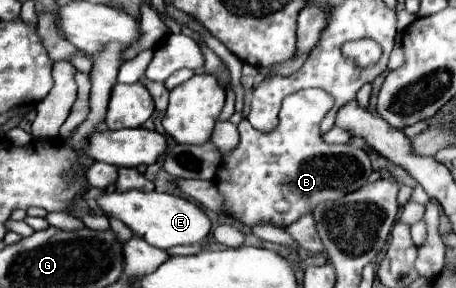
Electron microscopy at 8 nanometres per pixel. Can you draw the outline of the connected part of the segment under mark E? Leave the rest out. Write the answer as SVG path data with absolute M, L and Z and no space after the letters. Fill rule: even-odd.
M127 190L127 192L105 192L99 198L99 206L105 210L107 216L115 216L125 222L135 236L141 236L151 246L157 248L173 248L183 244L197 244L203 242L211 230L211 220L207 214L195 204L175 194L161 194L161 192L141 192L141 190Z

